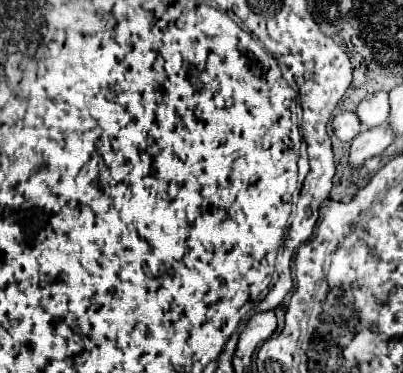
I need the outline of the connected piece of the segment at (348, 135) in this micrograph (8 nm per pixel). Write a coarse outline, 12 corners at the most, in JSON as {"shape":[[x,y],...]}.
{"shape":[[337,113],[331,127],[341,141],[353,141],[361,131],[355,113]]}

